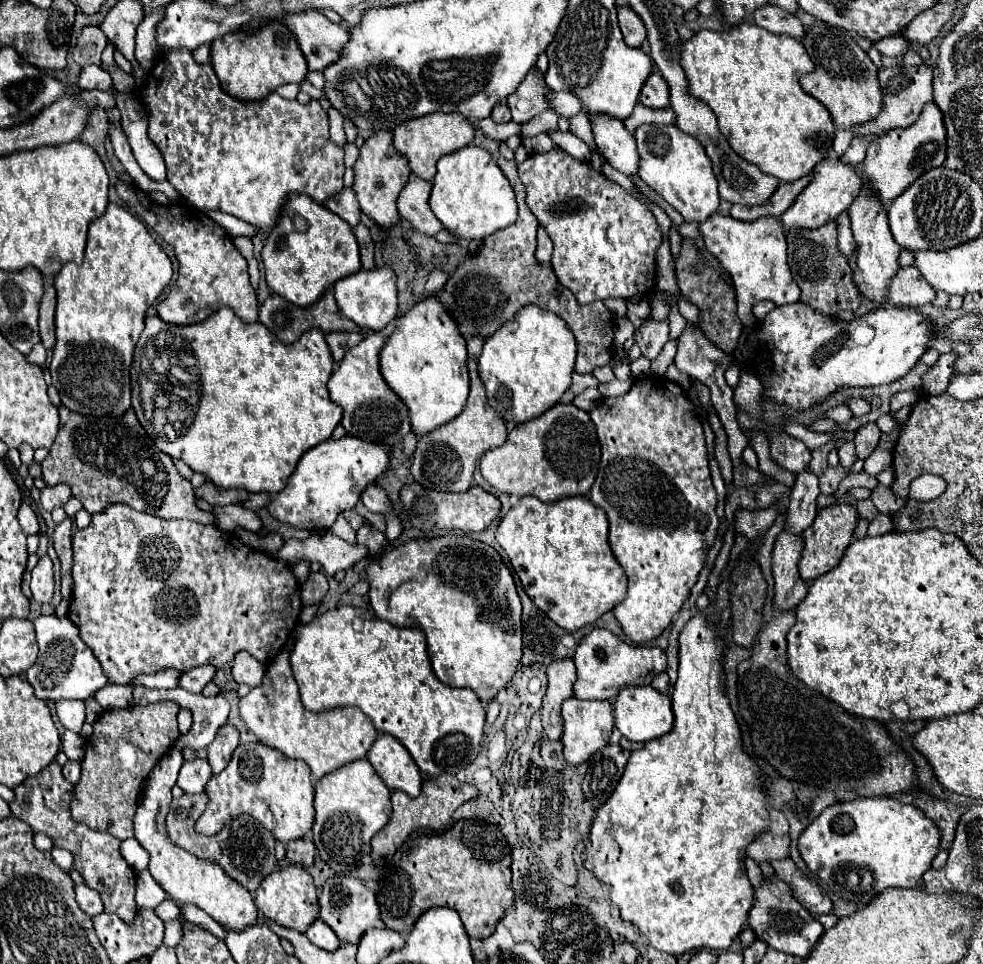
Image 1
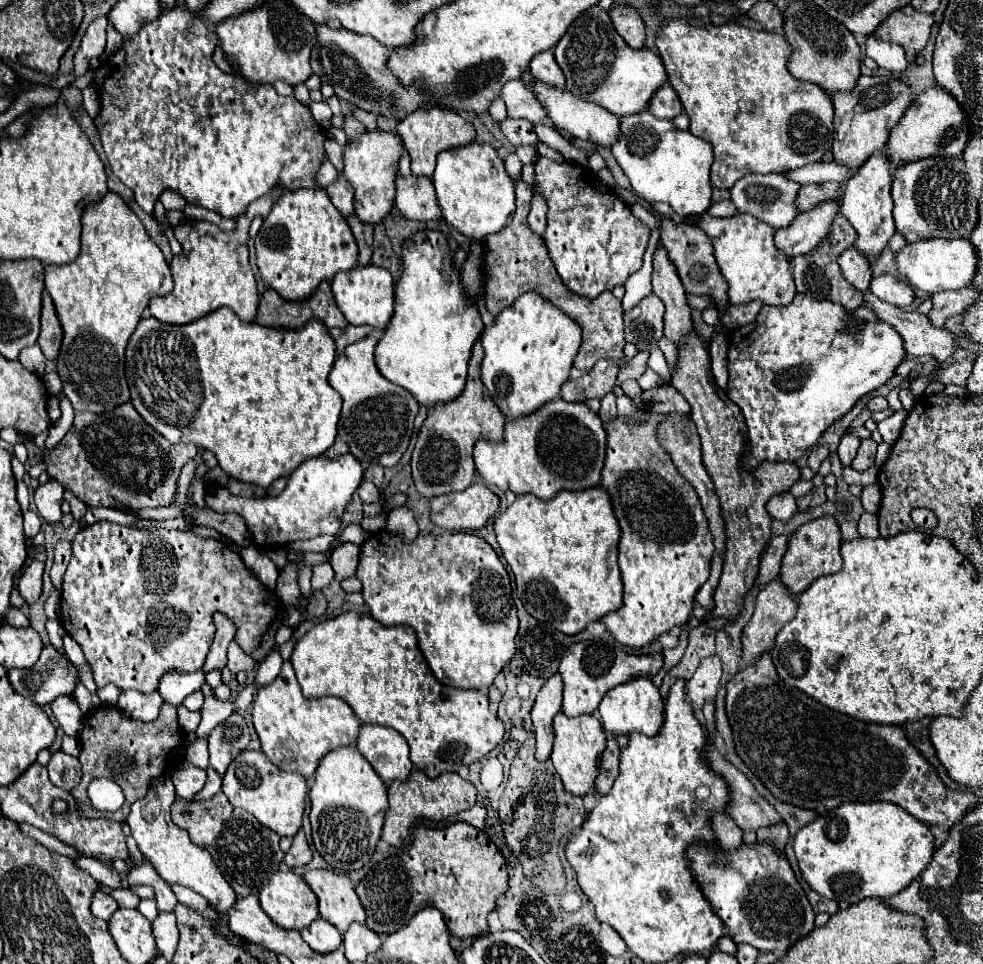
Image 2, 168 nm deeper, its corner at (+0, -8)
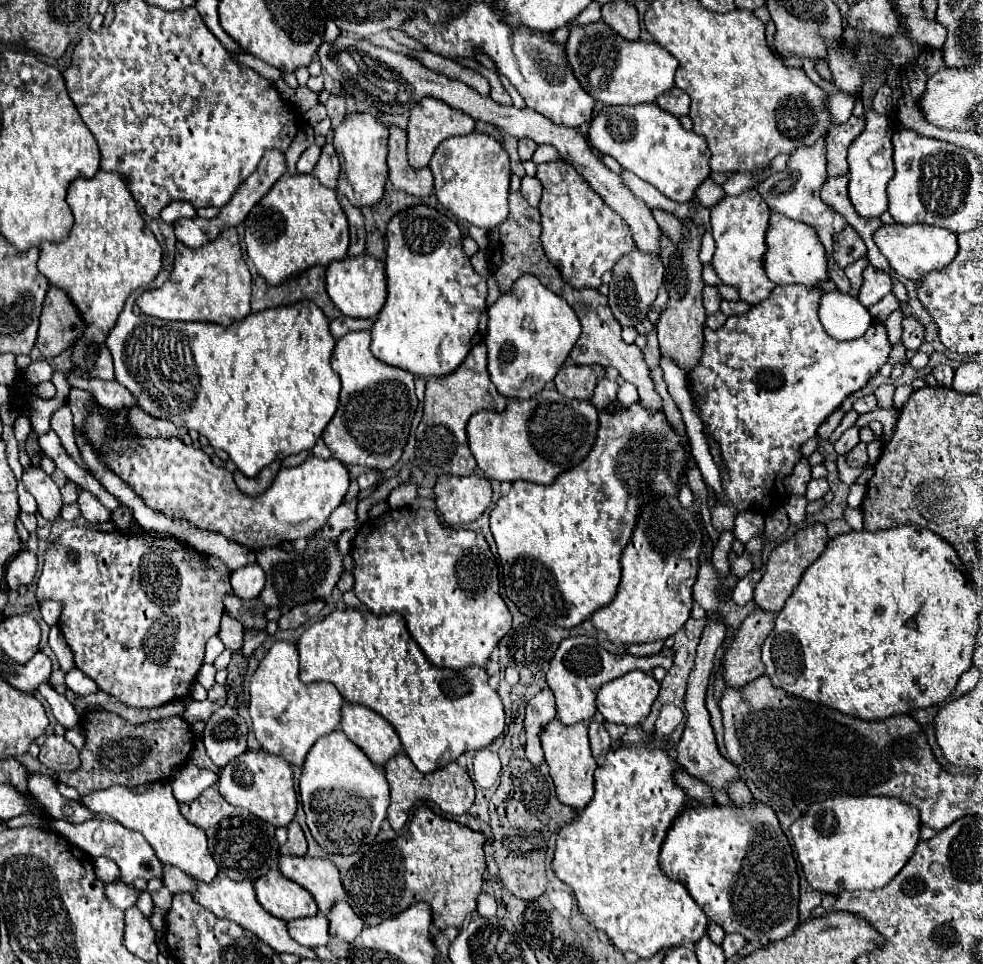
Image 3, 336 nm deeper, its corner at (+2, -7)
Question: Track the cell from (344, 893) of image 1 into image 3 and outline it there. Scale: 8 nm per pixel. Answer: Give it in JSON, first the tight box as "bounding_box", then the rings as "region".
{"bounding_box":[281,856,347,916],"region":[[[281,856],[281,872],[313,894],[323,916],[327,916],[339,900],[347,898],[339,870],[331,860],[309,856]]]}

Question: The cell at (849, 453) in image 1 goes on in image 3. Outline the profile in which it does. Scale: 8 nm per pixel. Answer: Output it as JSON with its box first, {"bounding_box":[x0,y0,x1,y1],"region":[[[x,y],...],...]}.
{"bounding_box":[835,426,859,456],"region":[[[853,426],[841,434],[841,438],[835,442],[835,452],[839,456],[845,456],[855,444],[859,444],[859,428],[857,426]]]}

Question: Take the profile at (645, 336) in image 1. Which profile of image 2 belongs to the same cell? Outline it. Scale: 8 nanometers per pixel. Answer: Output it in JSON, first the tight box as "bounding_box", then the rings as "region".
{"bounding_box":[623,293,663,351],"region":[[[649,293],[631,311],[623,313],[625,339],[635,343],[639,351],[651,349],[663,337],[663,301]]]}

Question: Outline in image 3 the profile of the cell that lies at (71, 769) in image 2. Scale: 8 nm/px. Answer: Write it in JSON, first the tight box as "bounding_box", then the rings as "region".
{"bounding_box":[39,736,79,774],"region":[[[49,736],[47,742],[41,746],[41,754],[39,754],[41,764],[51,772],[51,774],[59,774],[59,772],[71,772],[75,768],[79,768],[79,750],[75,746],[71,746],[63,736]]]}

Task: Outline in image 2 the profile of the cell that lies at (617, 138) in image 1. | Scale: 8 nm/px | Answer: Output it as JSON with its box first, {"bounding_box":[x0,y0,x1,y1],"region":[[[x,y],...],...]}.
{"bounding_box":[521,71,619,145],"region":[[[529,71],[521,73],[521,81],[535,93],[537,101],[541,103],[541,107],[547,111],[549,119],[553,121],[553,125],[557,129],[565,129],[569,131],[571,135],[579,137],[579,139],[585,139],[585,141],[593,141],[593,143],[599,143],[599,145],[613,145],[613,141],[617,141],[617,133],[619,133],[619,119],[609,113],[605,107],[601,105],[595,105],[595,103],[589,103],[589,101],[583,101],[579,97],[575,97],[571,91],[567,89],[555,89],[553,85],[547,85],[547,83],[541,83],[541,81],[535,81],[533,75]]]}

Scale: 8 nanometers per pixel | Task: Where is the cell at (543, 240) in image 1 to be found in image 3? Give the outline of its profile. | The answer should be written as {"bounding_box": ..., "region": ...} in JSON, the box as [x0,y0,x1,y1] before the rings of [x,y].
{"bounding_box":[521,176,541,208],"region":[[[523,176],[521,194],[533,208],[537,208],[539,200],[541,200],[541,184],[539,184],[539,180],[535,176]]]}

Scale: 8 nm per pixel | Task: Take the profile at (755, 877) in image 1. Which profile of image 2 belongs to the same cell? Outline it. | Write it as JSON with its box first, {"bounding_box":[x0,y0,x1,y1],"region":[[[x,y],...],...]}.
{"bounding_box":[711,813,743,849],"region":[[[715,813],[711,817],[711,825],[713,825],[713,831],[715,831],[721,847],[735,849],[735,847],[739,847],[739,843],[743,843],[741,829],[733,821],[733,817],[729,817],[727,813]]]}

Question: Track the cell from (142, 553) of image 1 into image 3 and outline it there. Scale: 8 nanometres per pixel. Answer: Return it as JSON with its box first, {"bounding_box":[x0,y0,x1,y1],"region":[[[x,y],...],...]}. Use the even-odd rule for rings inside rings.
{"bounding_box":[37,526,233,708],"region":[[[71,526],[67,528],[57,540],[55,544],[45,552],[45,564],[43,564],[43,572],[37,584],[37,600],[57,600],[61,602],[63,610],[61,610],[61,620],[59,620],[59,628],[61,634],[65,636],[69,648],[75,654],[75,664],[81,672],[85,672],[91,680],[95,680],[99,684],[99,688],[111,696],[115,696],[119,702],[133,706],[133,708],[155,708],[155,706],[163,706],[171,700],[177,700],[185,694],[189,694],[191,682],[195,680],[201,664],[203,664],[203,654],[205,654],[205,642],[215,636],[219,632],[219,620],[223,614],[223,598],[233,594],[231,582],[229,582],[229,574],[231,570],[225,568],[225,564],[219,558],[211,558],[207,554],[197,552],[195,548],[175,540],[175,538],[153,538],[149,534],[121,534],[121,532],[101,532],[95,528],[87,528],[87,526]],[[75,550],[79,552],[79,560],[71,562],[67,558],[67,552]]]}

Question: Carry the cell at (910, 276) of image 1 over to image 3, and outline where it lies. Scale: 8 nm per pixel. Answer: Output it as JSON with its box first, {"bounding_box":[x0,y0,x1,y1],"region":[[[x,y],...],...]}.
{"bounding_box":[857,264,893,308],"region":[[[871,264],[865,268],[863,278],[865,280],[863,280],[863,286],[861,286],[857,298],[865,308],[877,304],[883,296],[887,296],[893,290],[893,278],[887,272],[873,268]]]}

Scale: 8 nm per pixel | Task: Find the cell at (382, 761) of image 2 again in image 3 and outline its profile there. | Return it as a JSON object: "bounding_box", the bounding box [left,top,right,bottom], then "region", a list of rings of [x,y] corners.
{"bounding_box":[341,704,401,766],"region":[[[343,704],[341,730],[377,766],[385,766],[387,760],[401,752],[401,740],[395,728],[377,712],[359,704]]]}

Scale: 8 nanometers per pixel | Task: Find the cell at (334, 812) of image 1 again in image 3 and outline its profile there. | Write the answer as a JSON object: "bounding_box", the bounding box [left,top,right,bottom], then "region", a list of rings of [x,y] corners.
{"bounding_box":[299,730,389,856],"region":[[[341,730],[315,742],[305,758],[299,794],[307,814],[307,826],[327,854],[349,856],[363,844],[371,844],[387,816],[389,784],[383,768],[377,768]]]}

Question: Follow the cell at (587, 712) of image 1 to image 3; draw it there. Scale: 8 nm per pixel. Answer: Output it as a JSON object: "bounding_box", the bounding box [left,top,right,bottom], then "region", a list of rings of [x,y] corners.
{"bounding_box":[541,718,597,810],"region":[[[555,718],[545,726],[541,742],[545,752],[545,762],[549,764],[549,774],[557,788],[557,798],[563,804],[573,806],[577,810],[585,808],[593,798],[593,772],[597,768],[597,762],[591,754],[587,724],[579,722],[575,726],[565,726],[565,724],[559,724],[559,720]]]}

